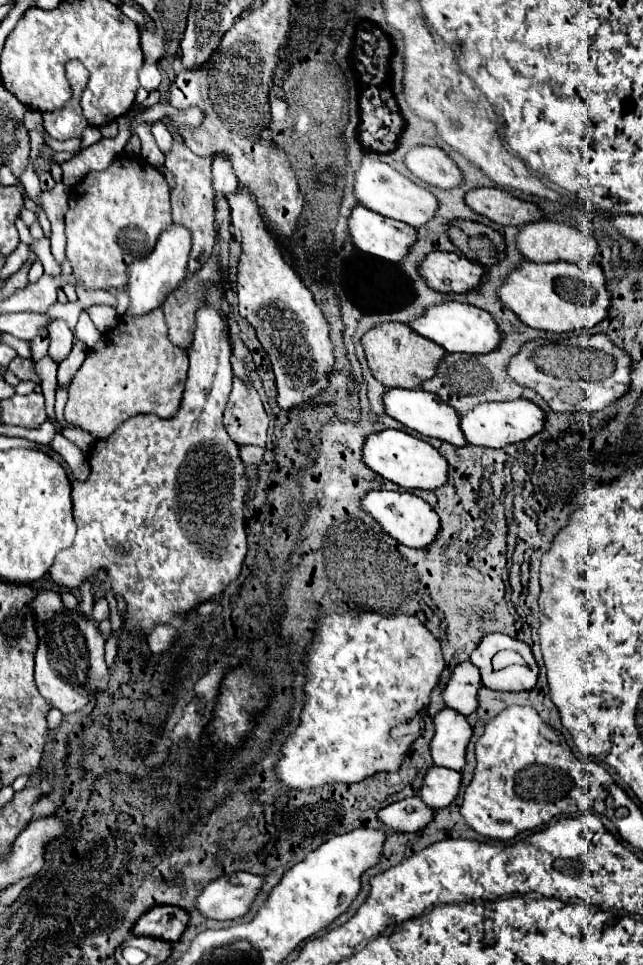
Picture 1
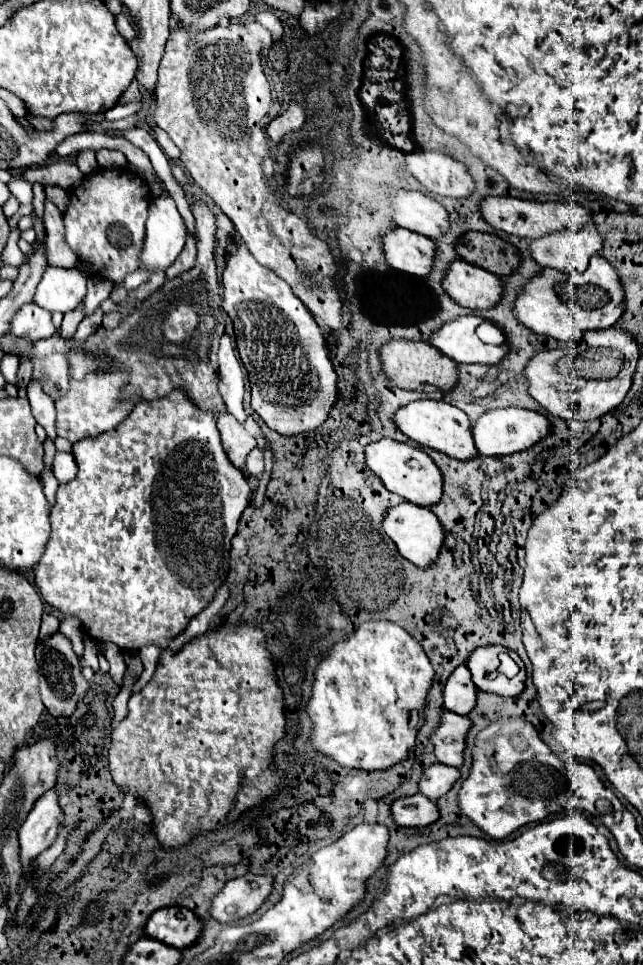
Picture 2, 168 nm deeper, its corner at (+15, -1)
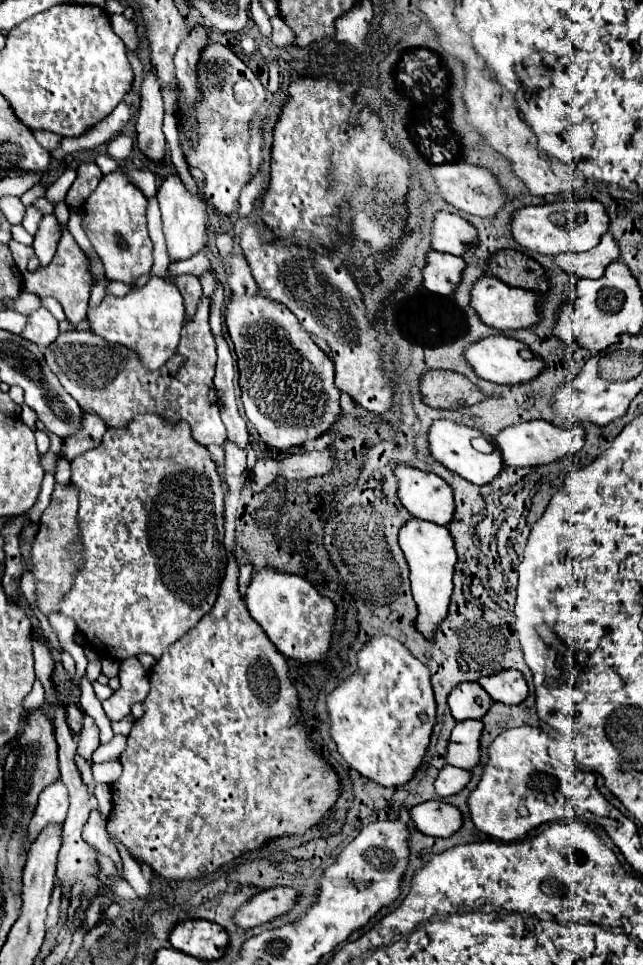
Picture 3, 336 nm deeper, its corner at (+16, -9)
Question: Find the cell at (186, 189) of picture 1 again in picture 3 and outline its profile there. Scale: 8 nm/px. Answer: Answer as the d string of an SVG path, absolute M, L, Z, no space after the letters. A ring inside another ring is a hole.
M182 274L182 276L176 276L176 286L184 298L184 306L186 306L186 318L194 318L196 314L196 308L200 304L200 298L202 298L202 286L200 286L200 280L196 276L190 276L190 274Z

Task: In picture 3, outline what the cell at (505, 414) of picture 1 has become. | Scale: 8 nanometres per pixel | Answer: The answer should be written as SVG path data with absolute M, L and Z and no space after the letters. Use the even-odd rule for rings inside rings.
M532 420L532 422L514 424L508 430L502 430L494 438L494 442L496 442L498 450L502 452L506 466L530 466L532 468L532 466L544 466L544 464L556 462L564 456L576 454L584 446L584 436L586 436L586 430L580 424L562 428L562 426L554 426L546 420Z

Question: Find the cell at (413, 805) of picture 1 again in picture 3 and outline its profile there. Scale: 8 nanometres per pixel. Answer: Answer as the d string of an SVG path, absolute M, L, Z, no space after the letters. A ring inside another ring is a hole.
M430 800L412 808L412 820L422 834L448 838L462 826L462 812L452 804Z

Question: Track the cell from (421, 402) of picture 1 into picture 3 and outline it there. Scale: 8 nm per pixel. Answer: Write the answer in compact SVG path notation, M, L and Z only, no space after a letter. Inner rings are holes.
M436 420L430 428L430 434L428 434L430 452L438 462L442 462L448 470L460 474L468 482L478 484L478 486L486 486L504 470L504 462L502 462L500 450L496 450L492 454L482 454L482 452L474 450L474 446L470 442L472 442L472 438L478 438L478 436L484 436L484 434L480 430L474 430L474 428L460 426L452 420Z

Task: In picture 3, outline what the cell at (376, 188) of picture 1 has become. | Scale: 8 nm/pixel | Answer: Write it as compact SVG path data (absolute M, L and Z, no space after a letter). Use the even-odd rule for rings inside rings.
M438 212L432 226L432 248L438 252L462 256L472 244L478 244L478 230L458 214Z

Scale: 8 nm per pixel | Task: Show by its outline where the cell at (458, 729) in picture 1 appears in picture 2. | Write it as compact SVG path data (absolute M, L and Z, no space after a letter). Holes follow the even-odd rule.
M443 712L439 726L431 734L433 752L439 764L459 768L463 764L465 750L465 734L469 730L467 716L459 716L453 712Z

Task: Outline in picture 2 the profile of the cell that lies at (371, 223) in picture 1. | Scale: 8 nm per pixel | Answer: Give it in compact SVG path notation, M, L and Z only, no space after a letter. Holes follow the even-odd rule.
M391 228L379 236L379 246L383 250L385 262L399 272L425 276L431 270L431 262L435 256L433 240L417 232Z

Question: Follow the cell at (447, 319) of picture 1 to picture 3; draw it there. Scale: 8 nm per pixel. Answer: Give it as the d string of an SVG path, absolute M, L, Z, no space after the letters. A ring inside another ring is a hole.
M488 336L488 338L468 346L466 358L480 378L490 380L494 384L524 384L524 382L530 382L536 376L540 376L544 366L546 366L544 360L540 356L536 356L526 344L522 344L514 338L506 338L506 336Z

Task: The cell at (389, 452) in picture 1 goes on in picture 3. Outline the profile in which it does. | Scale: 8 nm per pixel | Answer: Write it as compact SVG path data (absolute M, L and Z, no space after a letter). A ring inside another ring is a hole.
M396 466L396 476L398 476L398 496L402 500L402 504L406 506L406 510L420 520L428 520L434 522L438 526L448 526L452 522L454 516L454 496L452 496L452 488L436 474L432 472L422 472L410 466Z

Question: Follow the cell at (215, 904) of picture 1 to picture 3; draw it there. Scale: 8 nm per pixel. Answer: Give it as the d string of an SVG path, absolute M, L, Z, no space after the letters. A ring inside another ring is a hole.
M278 886L264 890L252 898L252 902L246 902L238 912L236 912L236 924L240 928L256 928L260 924L268 924L284 914L290 912L294 902L298 900L298 892L288 886Z

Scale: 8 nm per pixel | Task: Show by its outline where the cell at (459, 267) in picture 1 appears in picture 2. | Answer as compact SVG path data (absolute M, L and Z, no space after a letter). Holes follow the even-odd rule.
M453 260L449 264L441 286L451 300L471 310L489 308L501 298L501 278L465 260Z

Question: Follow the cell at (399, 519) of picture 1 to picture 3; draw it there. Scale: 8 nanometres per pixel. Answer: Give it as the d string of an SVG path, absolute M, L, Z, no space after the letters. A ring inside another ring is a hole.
M412 518L408 524L400 528L398 534L400 548L406 556L406 562L410 566L410 582L412 582L412 598L418 606L418 620L416 628L418 632L432 640L434 632L440 628L448 614L448 604L452 596L452 576L454 576L454 566L456 566L456 550L454 550L454 540L450 536L450 530L432 522L416 520Z

